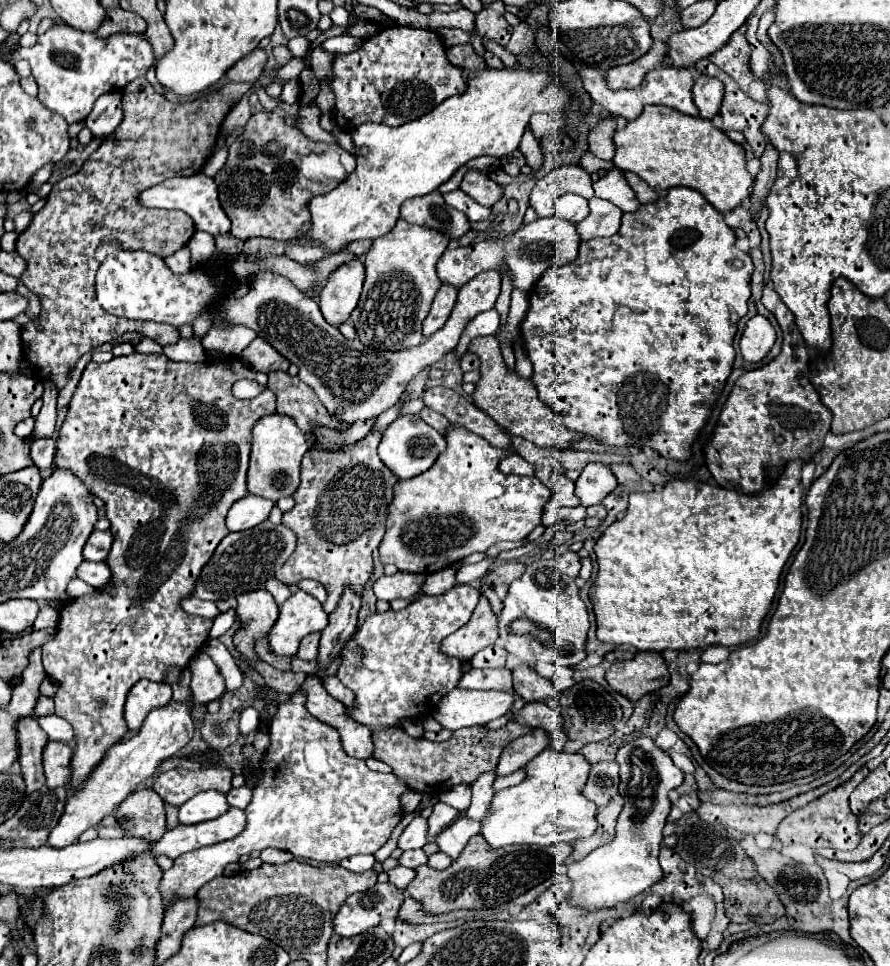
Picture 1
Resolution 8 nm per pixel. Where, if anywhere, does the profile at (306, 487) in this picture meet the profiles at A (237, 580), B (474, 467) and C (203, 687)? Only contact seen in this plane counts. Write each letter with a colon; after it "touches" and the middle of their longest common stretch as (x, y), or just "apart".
A: touches (294, 548)
B: touches (387, 513)
C: apart

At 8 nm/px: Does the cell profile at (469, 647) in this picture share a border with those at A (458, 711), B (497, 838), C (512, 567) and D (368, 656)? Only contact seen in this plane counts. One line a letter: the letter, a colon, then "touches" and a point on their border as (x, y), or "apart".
A: apart
B: apart
C: touches (489, 604)
D: touches (455, 632)

